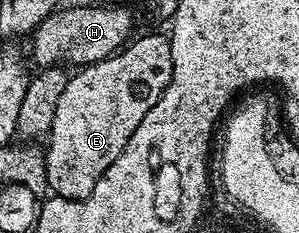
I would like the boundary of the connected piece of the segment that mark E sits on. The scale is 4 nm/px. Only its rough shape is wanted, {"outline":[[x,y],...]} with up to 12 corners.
{"outline":[[169,38],[70,75],[46,181],[83,199],[172,81]]}

